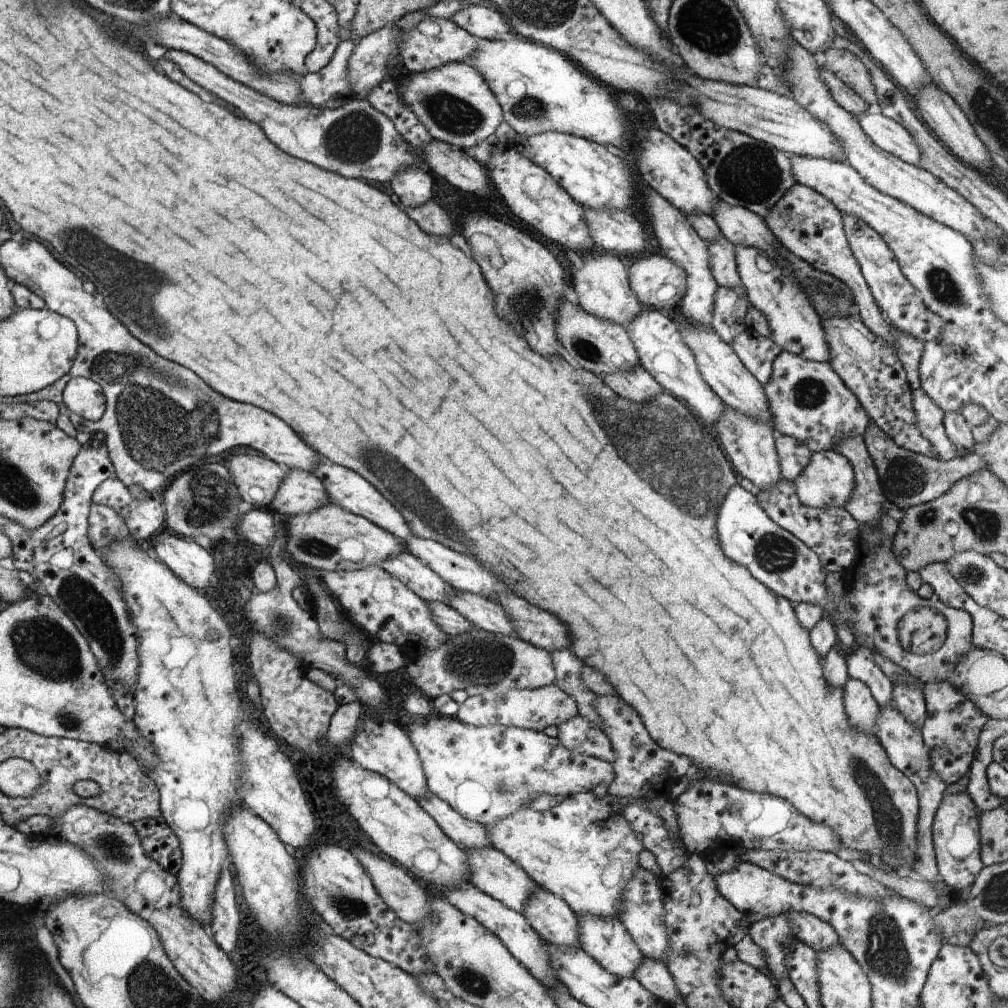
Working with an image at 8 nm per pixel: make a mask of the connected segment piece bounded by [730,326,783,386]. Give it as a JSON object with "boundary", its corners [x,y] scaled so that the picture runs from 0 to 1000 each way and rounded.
{"boundary":[[[742,323],[726,336],[724,342],[752,379],[759,383],[765,376],[769,355],[777,348],[775,343]]]}

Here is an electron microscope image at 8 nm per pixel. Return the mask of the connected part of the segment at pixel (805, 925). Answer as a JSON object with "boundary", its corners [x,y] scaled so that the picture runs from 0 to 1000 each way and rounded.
{"boundary":[[[782,904],[779,908],[786,918],[788,931],[805,938],[810,944],[822,941],[826,937],[832,936],[826,918],[812,912],[811,909],[798,904]]]}

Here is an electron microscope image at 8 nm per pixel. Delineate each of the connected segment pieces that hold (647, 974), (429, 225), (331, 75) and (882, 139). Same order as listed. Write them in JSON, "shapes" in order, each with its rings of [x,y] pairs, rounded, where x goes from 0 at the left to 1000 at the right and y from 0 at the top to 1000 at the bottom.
{"shapes":[[[[639,948],[636,957],[628,968],[641,982],[648,984],[657,994],[663,996],[678,993],[676,985],[669,976],[667,967],[656,952]]],[[[389,191],[387,195],[395,206],[403,208],[405,215],[410,217],[421,230],[442,235],[452,232],[452,230],[448,230],[450,222],[446,218],[446,214],[428,197],[414,205],[402,205],[393,192]]],[[[339,41],[329,60],[321,68],[304,71],[297,79],[300,103],[313,106],[335,107],[347,98],[353,98],[344,80],[344,62],[350,53],[352,42]]],[[[854,113],[851,118],[855,129],[875,149],[894,157],[905,165],[914,165],[915,150],[907,136],[888,119],[874,113]]]]}

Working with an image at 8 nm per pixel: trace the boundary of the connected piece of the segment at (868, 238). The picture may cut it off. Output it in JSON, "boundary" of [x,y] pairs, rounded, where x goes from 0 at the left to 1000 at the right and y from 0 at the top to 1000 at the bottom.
{"boundary":[[[836,212],[835,218],[836,227],[846,253],[853,263],[870,303],[882,320],[919,340],[929,337],[935,331],[938,322],[937,316],[918,303],[912,288],[905,284],[905,281],[897,274],[889,253],[879,242],[875,233],[847,213]]]}

